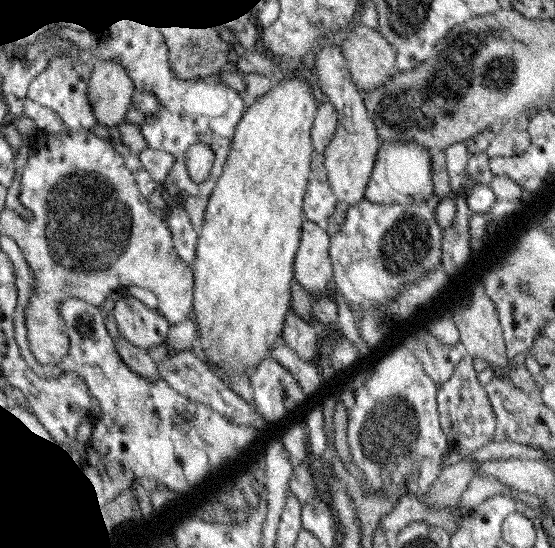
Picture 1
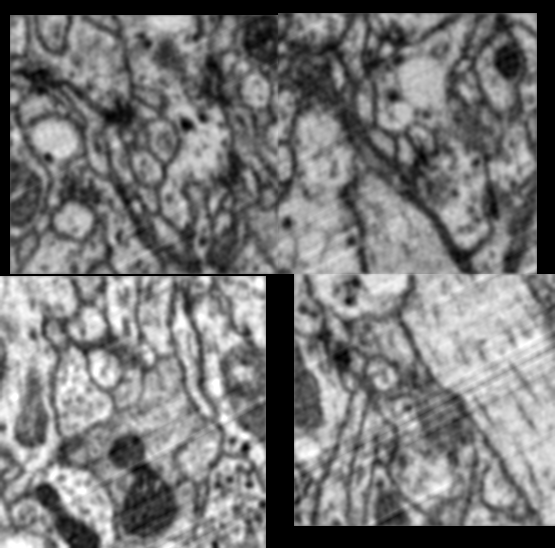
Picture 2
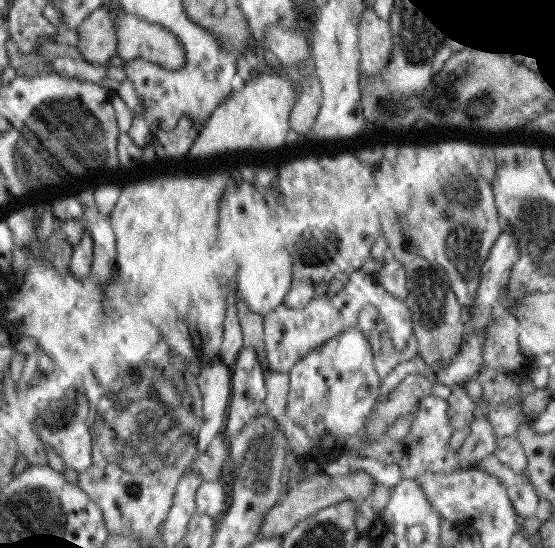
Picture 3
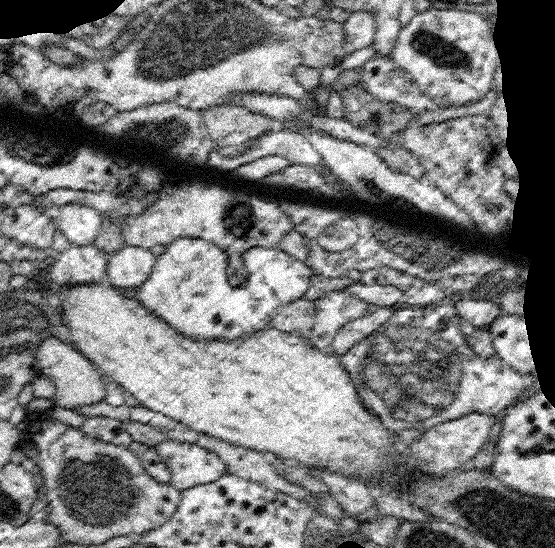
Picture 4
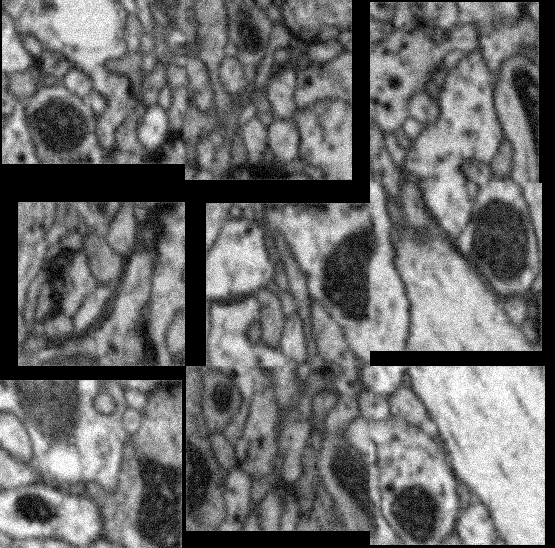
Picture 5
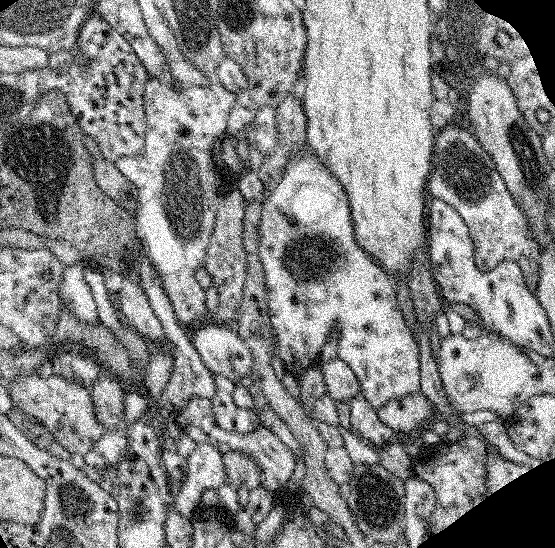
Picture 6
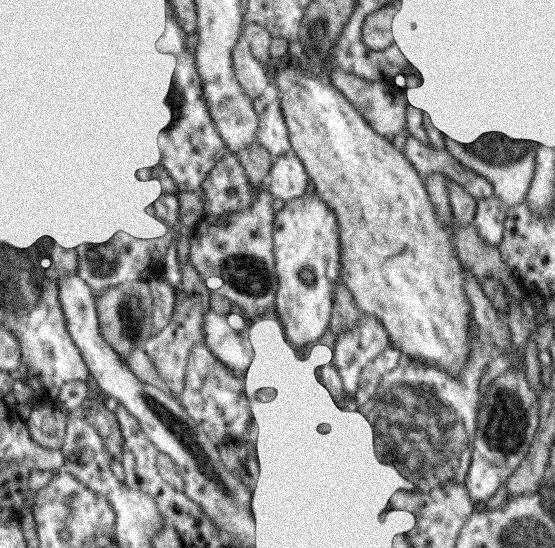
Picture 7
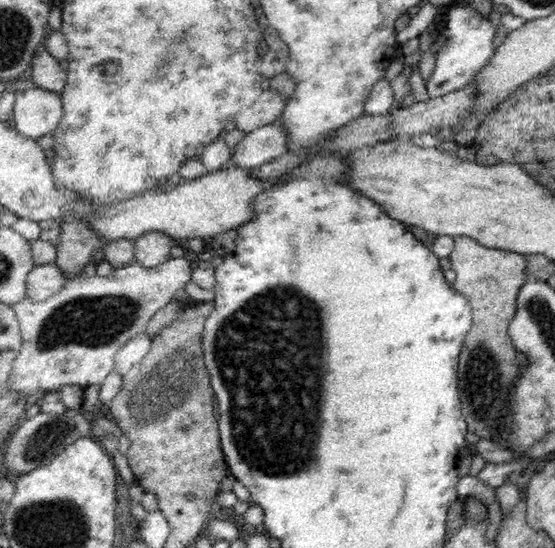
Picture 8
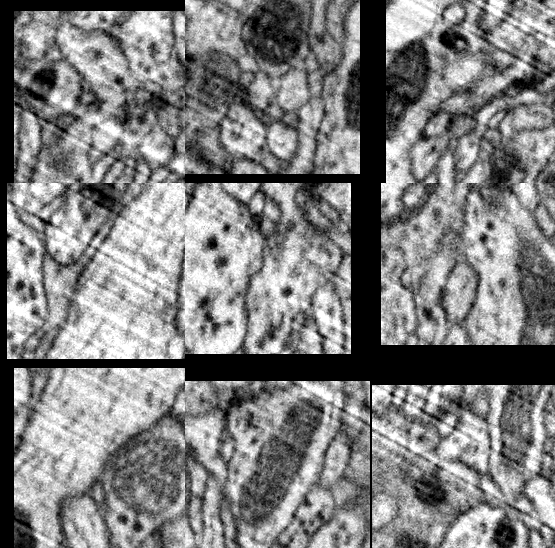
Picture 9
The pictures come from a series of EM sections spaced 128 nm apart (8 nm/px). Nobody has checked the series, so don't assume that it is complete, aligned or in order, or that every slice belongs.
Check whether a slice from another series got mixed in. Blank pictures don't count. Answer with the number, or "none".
8

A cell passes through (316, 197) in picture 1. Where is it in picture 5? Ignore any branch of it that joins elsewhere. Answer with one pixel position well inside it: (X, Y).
(280, 90)

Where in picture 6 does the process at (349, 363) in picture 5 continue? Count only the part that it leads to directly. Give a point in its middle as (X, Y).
(254, 329)

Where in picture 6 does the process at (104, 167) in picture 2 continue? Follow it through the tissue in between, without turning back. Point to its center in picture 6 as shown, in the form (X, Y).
(177, 529)

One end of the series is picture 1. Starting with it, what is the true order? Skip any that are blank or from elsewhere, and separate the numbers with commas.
1, 3, 7, 4, 9, 2, 6, 5

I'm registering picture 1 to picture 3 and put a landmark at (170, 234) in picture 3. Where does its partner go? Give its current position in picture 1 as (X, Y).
(245, 339)

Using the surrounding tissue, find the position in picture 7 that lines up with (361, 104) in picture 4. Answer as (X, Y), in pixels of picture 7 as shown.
(109, 431)

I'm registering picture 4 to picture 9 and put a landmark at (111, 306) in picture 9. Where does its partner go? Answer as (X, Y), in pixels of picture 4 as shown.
(255, 418)

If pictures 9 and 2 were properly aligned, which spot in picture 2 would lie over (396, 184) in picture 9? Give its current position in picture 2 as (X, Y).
(174, 194)

